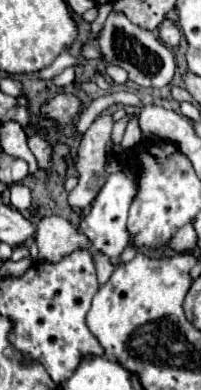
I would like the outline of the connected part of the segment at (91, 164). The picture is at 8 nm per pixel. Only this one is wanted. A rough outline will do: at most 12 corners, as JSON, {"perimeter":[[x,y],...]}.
{"perimeter":[[110,115],[84,133],[74,161],[72,209],[86,209],[104,185]]}

